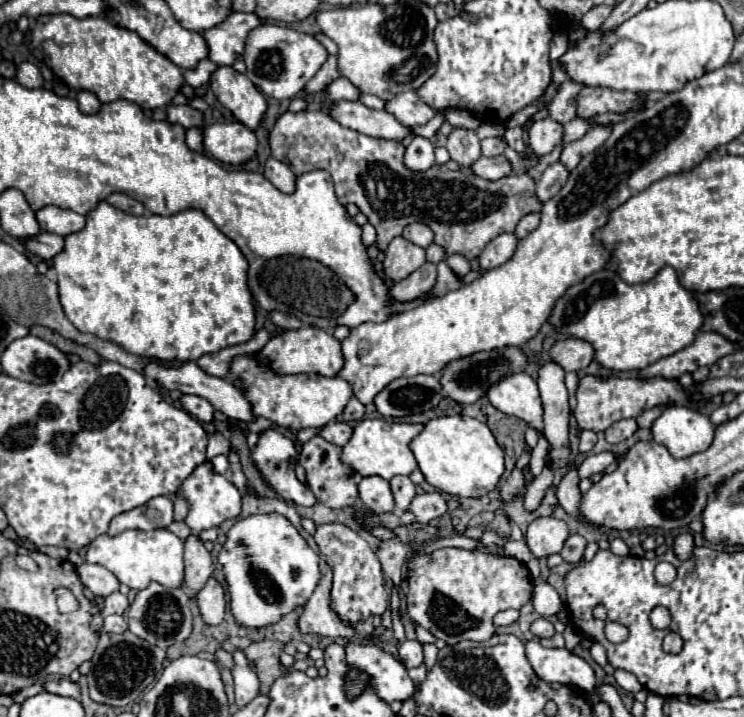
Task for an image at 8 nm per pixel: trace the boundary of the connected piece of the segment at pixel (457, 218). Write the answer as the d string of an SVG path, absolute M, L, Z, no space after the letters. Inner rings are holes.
M287 111L279 115L269 131L269 147L271 155L285 161L295 175L307 173L309 169L329 171L337 199L343 205L353 201L377 229L379 249L387 249L389 241L401 235L405 225L425 221L435 233L435 243L441 245L447 255L459 253L467 259L475 259L491 239L515 231L523 215L541 211L535 181L527 173L487 181L455 161L433 165L427 171L411 171L403 163L405 147L401 141L377 139L345 129L323 111Z

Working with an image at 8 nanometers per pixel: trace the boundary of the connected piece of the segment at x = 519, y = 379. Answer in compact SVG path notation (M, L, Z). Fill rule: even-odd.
M527 373L505 377L501 385L493 385L487 393L489 401L503 413L523 419L531 429L543 435L543 407L535 379Z

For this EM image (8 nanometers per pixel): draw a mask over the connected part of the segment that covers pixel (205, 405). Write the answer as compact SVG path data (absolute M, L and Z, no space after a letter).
M181 395L181 407L191 413L195 419L209 423L213 419L213 405L197 395Z

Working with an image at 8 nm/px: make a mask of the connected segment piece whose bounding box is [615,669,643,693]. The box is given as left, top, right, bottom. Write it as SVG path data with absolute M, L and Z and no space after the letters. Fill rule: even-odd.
M617 669L615 671L615 675L618 677L618 686L625 689L625 691L629 691L629 693L637 693L637 691L641 691L643 687L641 687L641 683L637 685L637 677L633 677L633 673L629 673L629 671L623 671L623 669Z

